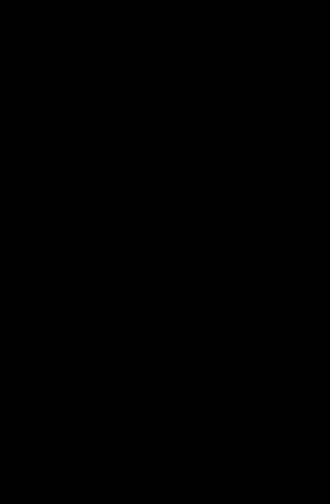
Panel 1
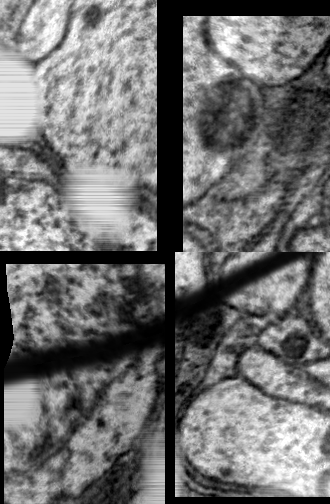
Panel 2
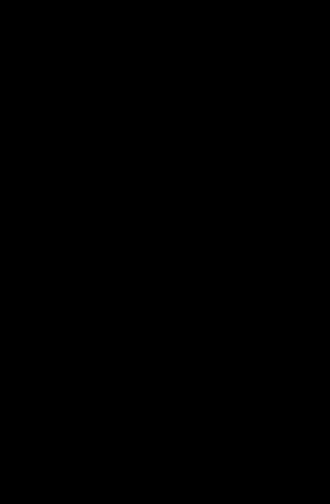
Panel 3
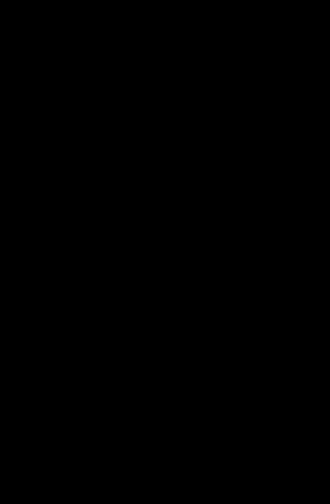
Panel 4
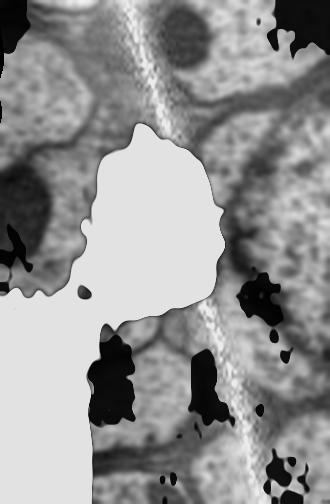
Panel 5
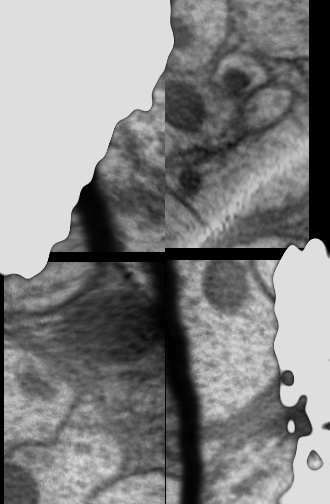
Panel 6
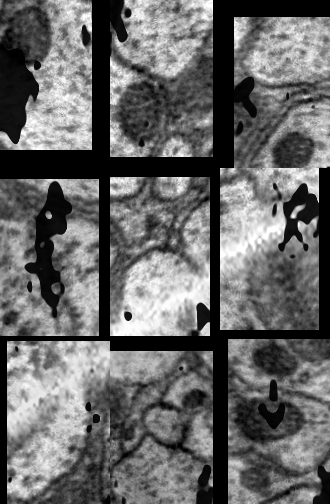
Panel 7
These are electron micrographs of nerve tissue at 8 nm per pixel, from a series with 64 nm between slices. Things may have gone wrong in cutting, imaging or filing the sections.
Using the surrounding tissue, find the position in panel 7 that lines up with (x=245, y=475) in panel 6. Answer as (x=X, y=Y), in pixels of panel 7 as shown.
(x=18, y=261)

